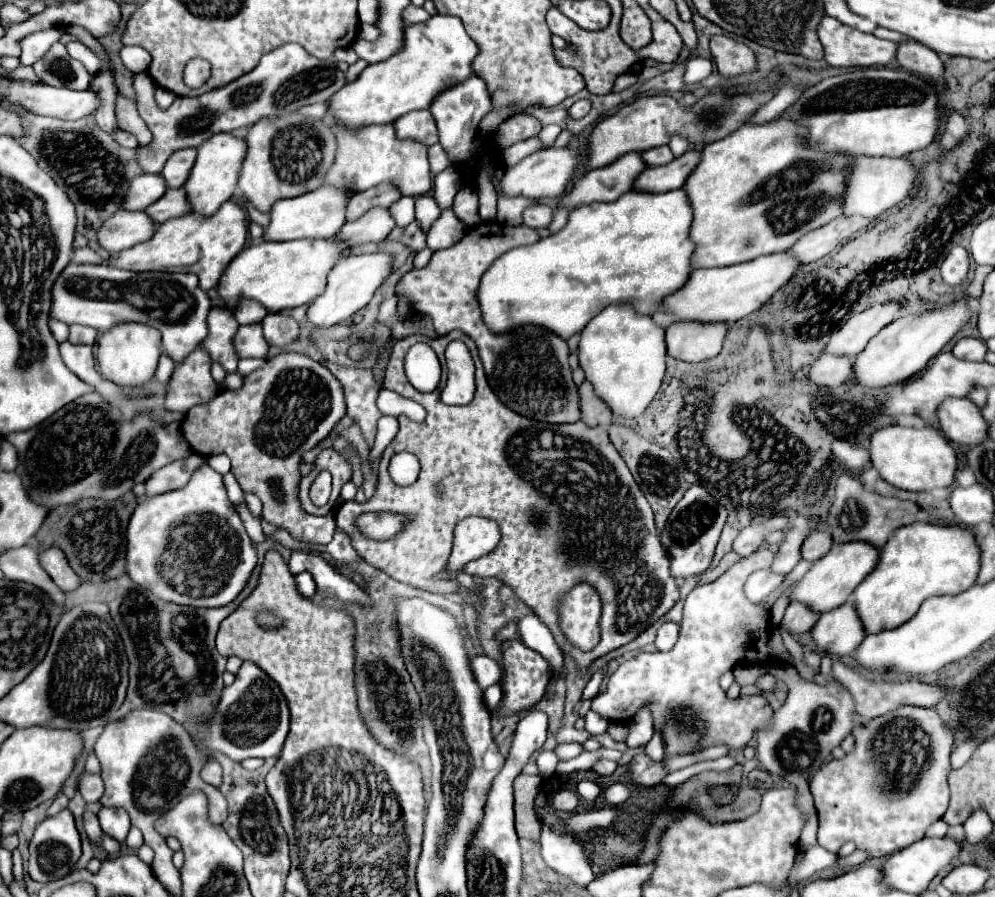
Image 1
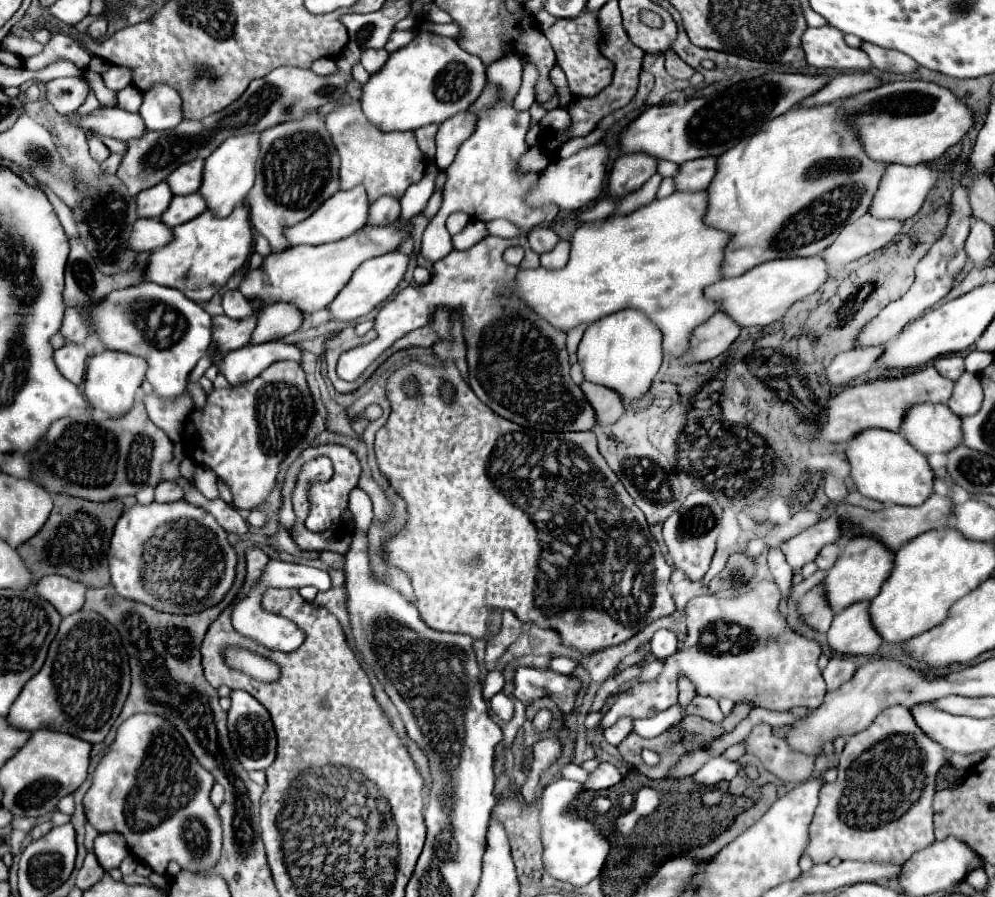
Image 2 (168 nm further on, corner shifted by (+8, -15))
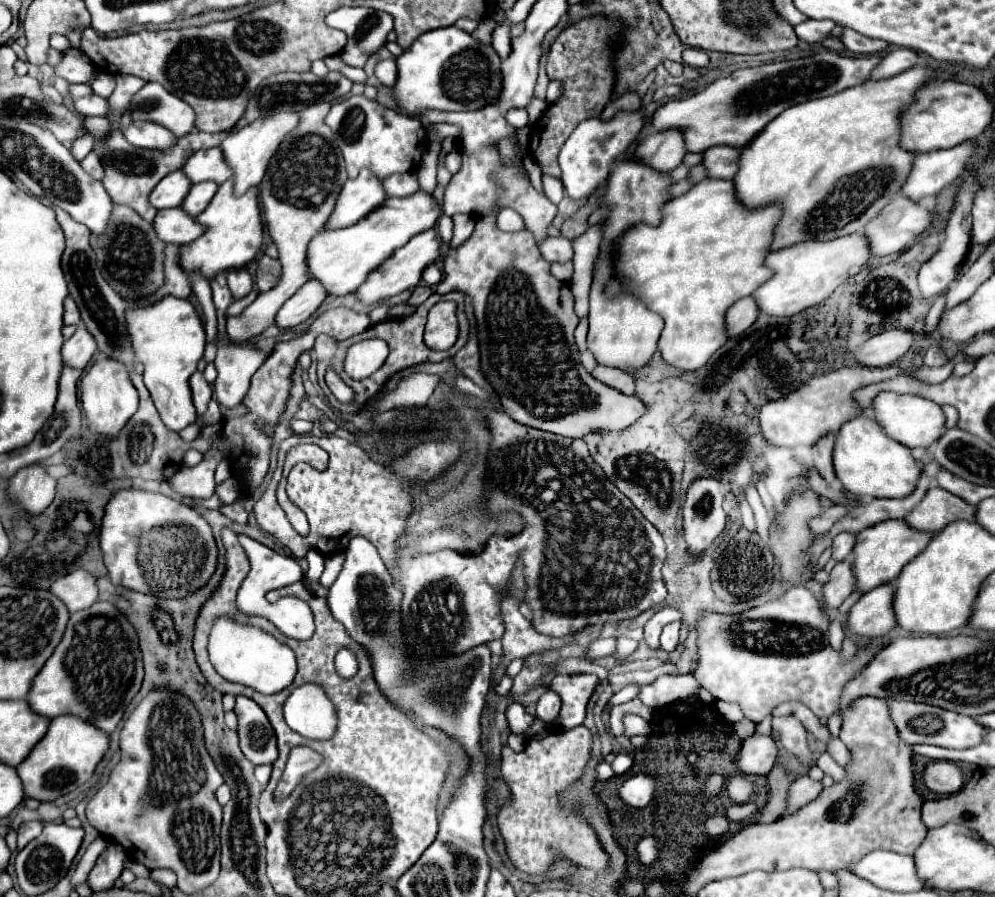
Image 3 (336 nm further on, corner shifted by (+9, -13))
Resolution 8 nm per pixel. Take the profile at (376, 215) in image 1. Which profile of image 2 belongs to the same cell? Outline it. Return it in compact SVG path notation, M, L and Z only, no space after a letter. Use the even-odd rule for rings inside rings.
M381 197L371 205L367 225L373 225L373 227L385 225L387 227L389 223L397 221L397 217L399 217L399 201L395 197Z

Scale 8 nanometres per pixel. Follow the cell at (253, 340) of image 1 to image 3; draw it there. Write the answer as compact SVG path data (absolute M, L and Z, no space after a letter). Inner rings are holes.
M308 281L300 291L296 291L278 311L276 325L280 329L290 329L298 323L304 323L322 303L328 299L330 293L326 293L324 285L320 281Z

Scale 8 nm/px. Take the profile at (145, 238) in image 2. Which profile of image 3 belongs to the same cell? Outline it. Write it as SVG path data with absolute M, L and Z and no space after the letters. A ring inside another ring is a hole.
M180 207L160 209L154 219L154 229L164 243L176 245L188 245L204 233L204 225L200 225L196 217L184 213Z

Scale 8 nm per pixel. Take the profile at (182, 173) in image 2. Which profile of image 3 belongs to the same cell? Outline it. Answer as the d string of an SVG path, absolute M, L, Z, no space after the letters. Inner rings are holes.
M220 147L194 153L192 159L188 159L188 163L182 167L182 171L192 179L192 183L200 181L224 183L226 179L232 177L232 169L228 169L228 163L224 161Z

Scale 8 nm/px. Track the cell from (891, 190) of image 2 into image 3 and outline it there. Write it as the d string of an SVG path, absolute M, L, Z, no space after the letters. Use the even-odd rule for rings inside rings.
M968 141L946 151L920 153L914 161L914 169L902 185L902 193L912 201L940 193L944 187L952 185L966 173L968 159L972 155L974 145Z

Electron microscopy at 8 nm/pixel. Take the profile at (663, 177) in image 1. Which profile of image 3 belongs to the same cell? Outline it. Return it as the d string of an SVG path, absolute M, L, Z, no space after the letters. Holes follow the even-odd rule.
M718 145L704 151L704 165L714 179L732 179L738 173L742 149L732 149L730 145Z

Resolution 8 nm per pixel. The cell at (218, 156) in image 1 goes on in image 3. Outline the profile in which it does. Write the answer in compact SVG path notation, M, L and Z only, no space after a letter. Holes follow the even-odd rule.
M268 113L268 117L260 117L260 121L254 121L238 131L232 131L228 135L228 139L224 139L224 143L220 145L224 151L226 161L230 163L234 175L234 189L236 195L246 193L250 187L256 187L266 169L268 169L268 161L272 159L272 153L276 153L276 149L280 147L280 141L284 141L284 137L296 129L296 125L300 123L300 115L298 113Z

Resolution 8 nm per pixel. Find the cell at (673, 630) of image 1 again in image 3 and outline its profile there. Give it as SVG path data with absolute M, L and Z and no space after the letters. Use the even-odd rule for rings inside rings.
M674 621L674 623L668 623L664 629L662 629L662 635L660 635L660 647L664 651L674 651L676 645L678 645L678 633L680 633L680 621Z

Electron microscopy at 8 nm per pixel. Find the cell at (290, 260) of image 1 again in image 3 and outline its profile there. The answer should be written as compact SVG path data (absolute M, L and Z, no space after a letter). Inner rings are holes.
M416 191L412 197L390 197L380 209L374 209L368 217L360 219L356 225L344 229L332 229L318 233L308 247L308 269L312 279L322 281L322 285L332 295L354 293L372 271L380 267L392 253L404 247L410 237L434 227L442 209L436 199L426 191Z

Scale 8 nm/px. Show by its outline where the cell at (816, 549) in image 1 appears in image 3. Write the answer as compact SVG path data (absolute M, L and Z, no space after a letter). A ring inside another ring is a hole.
M840 533L834 537L834 545L832 545L832 557L836 561L842 561L846 559L848 555L852 555L852 549L854 549L854 543L856 543L856 535L854 533Z

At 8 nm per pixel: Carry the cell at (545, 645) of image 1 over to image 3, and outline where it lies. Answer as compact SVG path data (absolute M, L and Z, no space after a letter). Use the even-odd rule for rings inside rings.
M610 637L610 639L598 639L590 645L588 653L586 653L586 659L594 661L594 659L600 659L600 657L606 657L606 655L612 655L616 651L616 643L618 639L616 637Z

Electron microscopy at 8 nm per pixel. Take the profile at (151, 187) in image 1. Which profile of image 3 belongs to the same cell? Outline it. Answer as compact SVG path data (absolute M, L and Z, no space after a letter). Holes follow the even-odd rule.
M174 171L170 175L166 175L158 187L152 191L150 195L150 203L156 209L166 209L166 207L180 207L184 197L190 193L192 181L188 181L188 177L184 177L184 173Z

